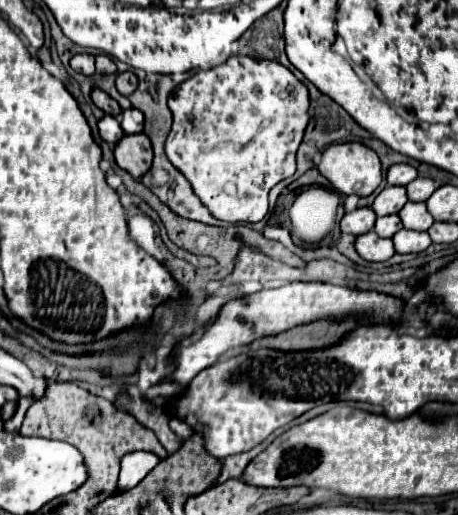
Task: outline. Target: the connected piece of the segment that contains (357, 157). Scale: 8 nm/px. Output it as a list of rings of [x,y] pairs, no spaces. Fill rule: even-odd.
[[[336,143],[330,145],[322,153],[322,161],[318,165],[318,171],[332,183],[332,187],[342,193],[342,195],[358,195],[358,197],[368,197],[370,193],[376,191],[376,187],[382,181],[382,165],[378,155],[362,145],[362,143]]]

